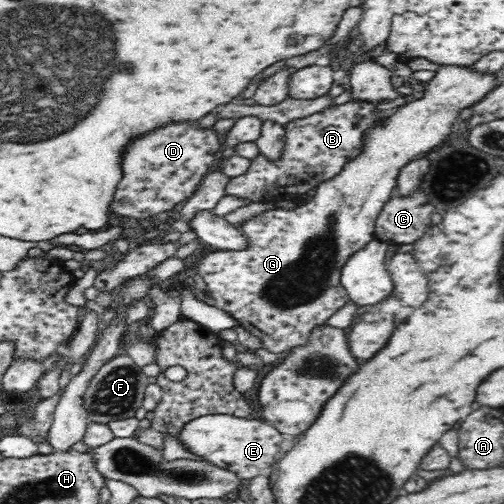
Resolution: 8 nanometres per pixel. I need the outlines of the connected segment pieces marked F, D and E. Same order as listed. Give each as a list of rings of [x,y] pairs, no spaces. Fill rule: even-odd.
[[[118,355],[104,363],[96,374],[90,378],[90,384],[84,392],[84,407],[88,411],[88,418],[100,424],[108,424],[114,420],[126,420],[134,418],[136,410],[142,408],[146,386],[150,380],[140,368],[126,355]]]
[[[198,121],[164,124],[128,142],[122,154],[122,180],[116,186],[111,211],[134,219],[150,219],[189,200],[205,175],[221,158],[221,139],[212,128],[200,128]]]
[[[206,415],[190,420],[184,425],[179,442],[186,450],[201,456],[204,460],[232,472],[242,482],[267,475],[276,465],[284,438],[273,424],[263,419],[247,419],[232,415]]]

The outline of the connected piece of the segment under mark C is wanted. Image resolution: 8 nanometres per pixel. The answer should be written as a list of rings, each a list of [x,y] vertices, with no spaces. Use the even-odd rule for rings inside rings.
[[[418,190],[410,196],[393,194],[376,222],[375,239],[399,246],[415,243],[432,228],[434,210]]]

